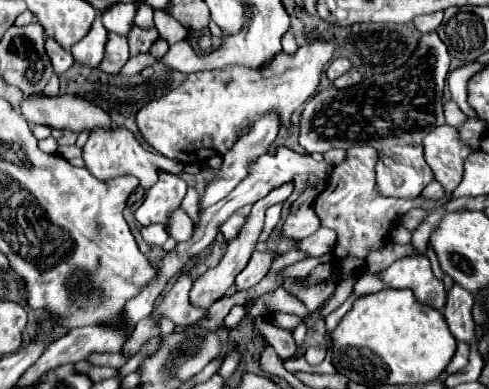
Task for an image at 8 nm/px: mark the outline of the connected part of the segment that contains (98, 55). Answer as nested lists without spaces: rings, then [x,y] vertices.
[[[100,18],[94,20],[90,32],[84,36],[84,40],[76,42],[70,52],[72,56],[76,58],[78,64],[84,64],[84,66],[98,66],[100,60],[104,58],[104,44],[106,44],[106,28],[102,26]]]

